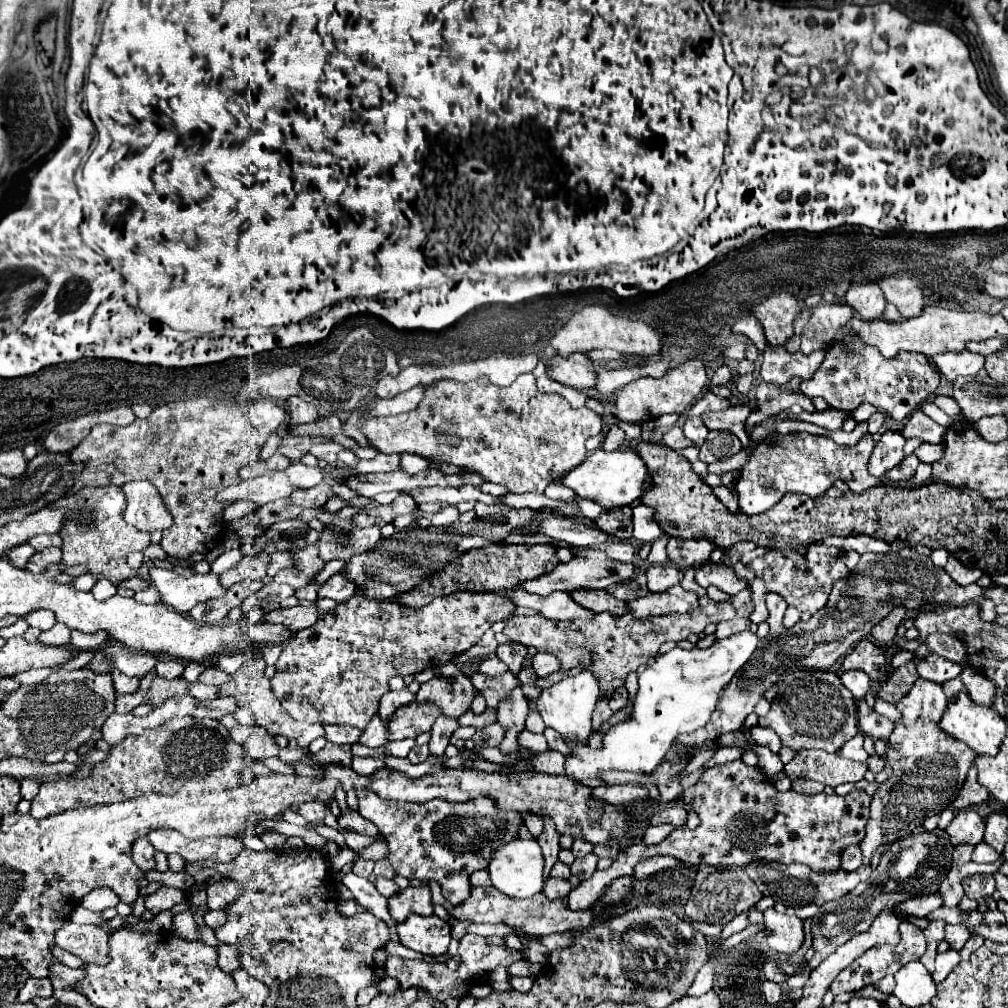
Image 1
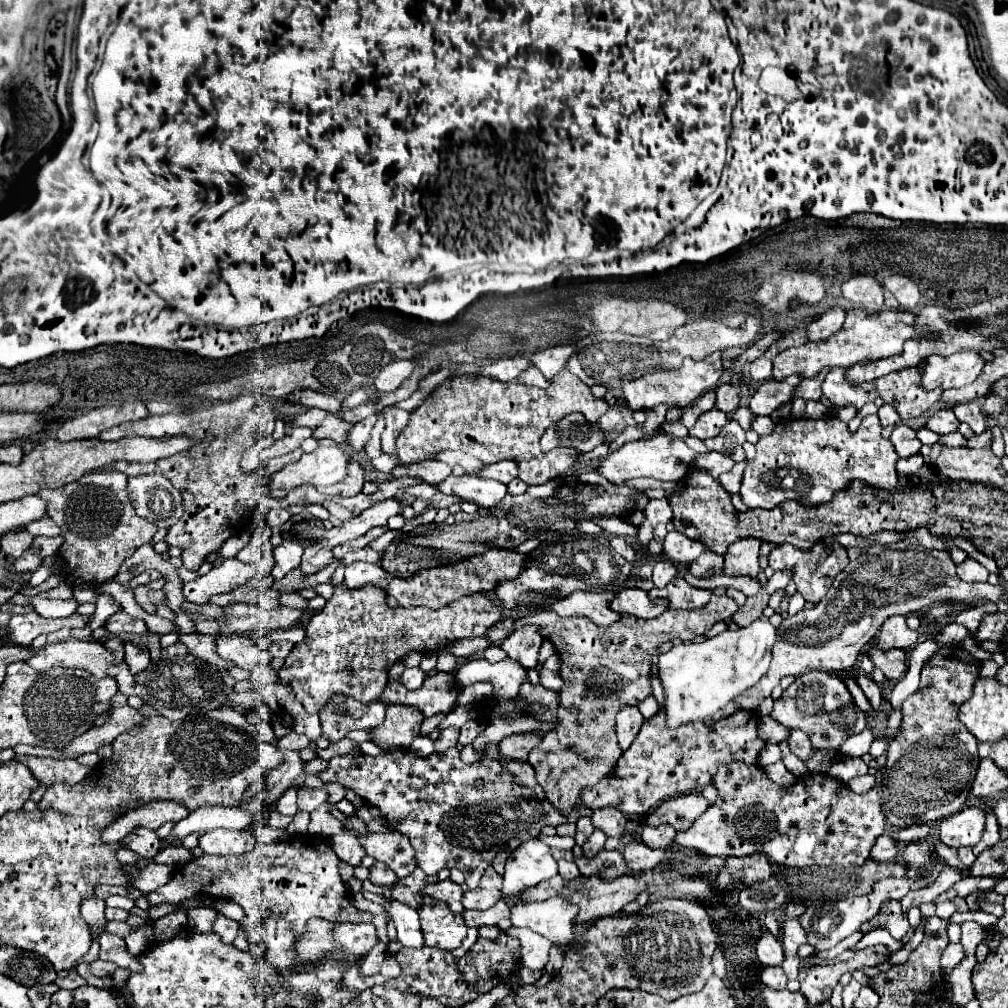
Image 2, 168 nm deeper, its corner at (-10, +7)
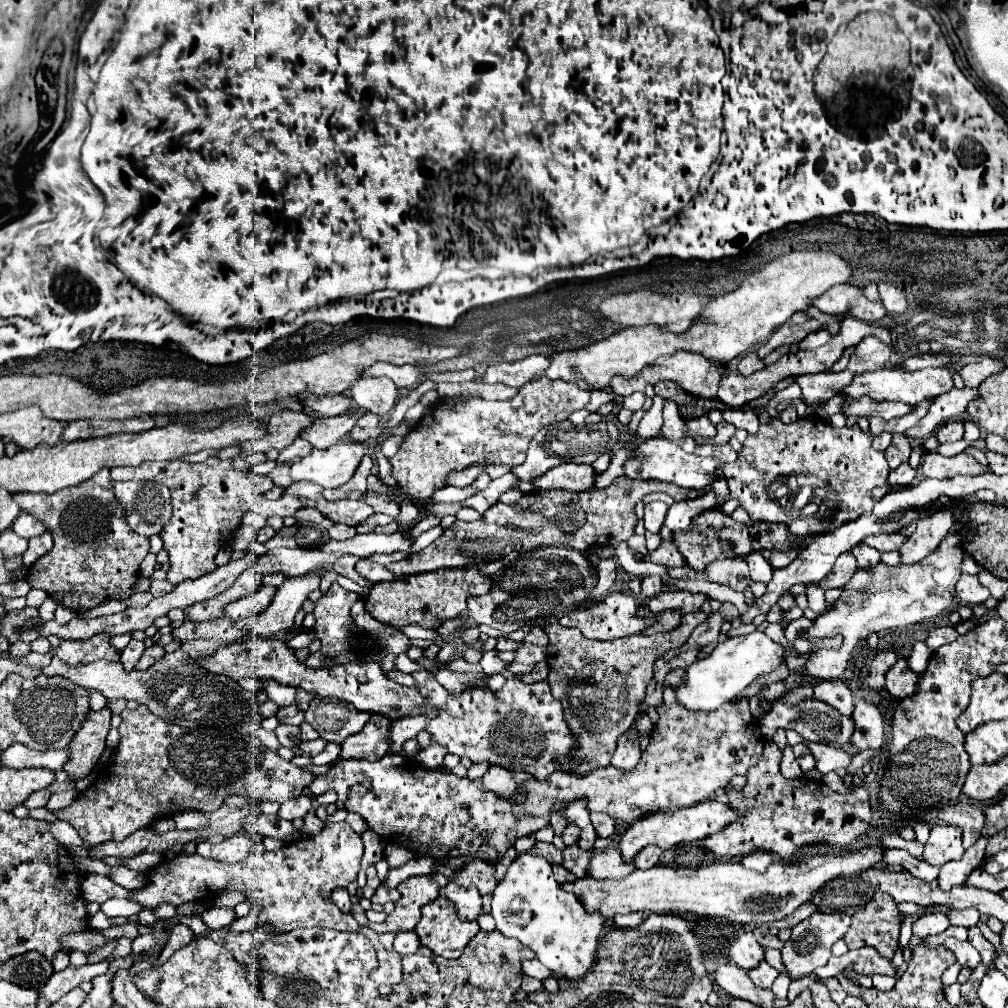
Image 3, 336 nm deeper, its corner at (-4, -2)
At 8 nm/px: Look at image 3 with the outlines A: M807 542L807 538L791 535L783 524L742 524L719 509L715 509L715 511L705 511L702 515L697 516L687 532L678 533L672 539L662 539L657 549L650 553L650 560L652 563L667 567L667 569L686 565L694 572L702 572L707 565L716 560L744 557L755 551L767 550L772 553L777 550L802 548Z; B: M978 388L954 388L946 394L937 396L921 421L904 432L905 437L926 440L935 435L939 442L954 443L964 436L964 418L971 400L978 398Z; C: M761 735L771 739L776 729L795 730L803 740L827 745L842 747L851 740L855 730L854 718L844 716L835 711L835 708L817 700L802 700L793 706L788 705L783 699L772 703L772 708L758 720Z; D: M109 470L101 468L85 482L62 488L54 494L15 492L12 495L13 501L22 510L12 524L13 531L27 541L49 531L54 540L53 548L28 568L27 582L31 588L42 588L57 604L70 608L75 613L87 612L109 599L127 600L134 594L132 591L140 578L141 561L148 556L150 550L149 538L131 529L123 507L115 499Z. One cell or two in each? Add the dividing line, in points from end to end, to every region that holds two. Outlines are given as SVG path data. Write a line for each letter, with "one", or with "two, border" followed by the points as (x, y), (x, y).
A: two, border (672, 539), (671, 541), (682, 556), (685, 564)
B: two, border (963, 418), (946, 420), (935, 431), (935, 434)
C: one
D: two, border (22, 512), (26, 511), (34, 515), (46, 530)

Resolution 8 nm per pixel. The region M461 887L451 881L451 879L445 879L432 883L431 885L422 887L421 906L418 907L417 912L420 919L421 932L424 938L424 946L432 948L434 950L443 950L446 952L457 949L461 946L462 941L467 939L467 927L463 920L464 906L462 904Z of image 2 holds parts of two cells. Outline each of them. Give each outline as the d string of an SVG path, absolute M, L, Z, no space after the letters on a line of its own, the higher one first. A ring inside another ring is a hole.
M450 878L444 881L437 880L437 882L431 885L422 887L421 896L429 896L429 898L442 901L446 903L446 906L449 906L449 910L453 911L453 913L462 914L464 911L462 895L464 895L464 893L461 889L462 888L457 883L451 881Z
M422 897L421 906L416 909L420 919L424 946L446 952L457 949L467 939L467 927L463 914L453 913L442 901Z

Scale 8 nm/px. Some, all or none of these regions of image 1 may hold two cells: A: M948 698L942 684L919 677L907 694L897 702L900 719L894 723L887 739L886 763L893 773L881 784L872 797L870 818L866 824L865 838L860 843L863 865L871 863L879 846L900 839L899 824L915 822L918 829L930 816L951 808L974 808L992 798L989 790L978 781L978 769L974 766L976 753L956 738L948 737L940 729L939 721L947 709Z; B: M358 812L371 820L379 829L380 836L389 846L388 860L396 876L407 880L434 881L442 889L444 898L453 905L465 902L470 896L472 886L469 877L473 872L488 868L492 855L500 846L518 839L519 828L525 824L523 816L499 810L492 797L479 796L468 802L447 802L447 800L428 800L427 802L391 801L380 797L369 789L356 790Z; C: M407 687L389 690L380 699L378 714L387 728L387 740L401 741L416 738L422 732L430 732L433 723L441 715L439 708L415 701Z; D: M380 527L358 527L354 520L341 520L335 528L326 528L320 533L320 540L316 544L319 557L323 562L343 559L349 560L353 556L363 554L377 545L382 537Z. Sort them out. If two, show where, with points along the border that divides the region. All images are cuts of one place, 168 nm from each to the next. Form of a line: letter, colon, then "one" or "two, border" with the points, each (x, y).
A: two, border (973, 764), (966, 773), (958, 794), (951, 802), (951, 807)
B: one
C: two, border (413, 701), (398, 708), (385, 723)
D: one

